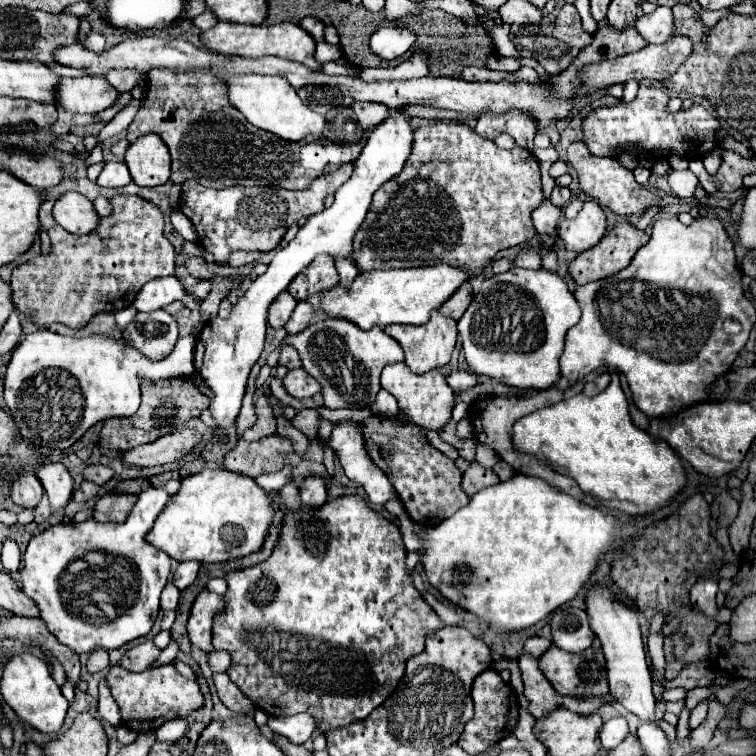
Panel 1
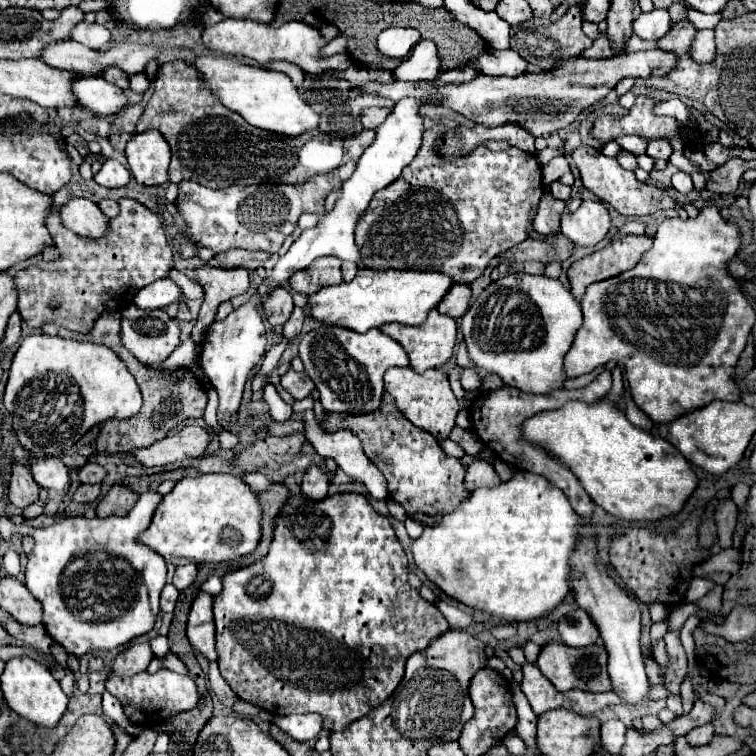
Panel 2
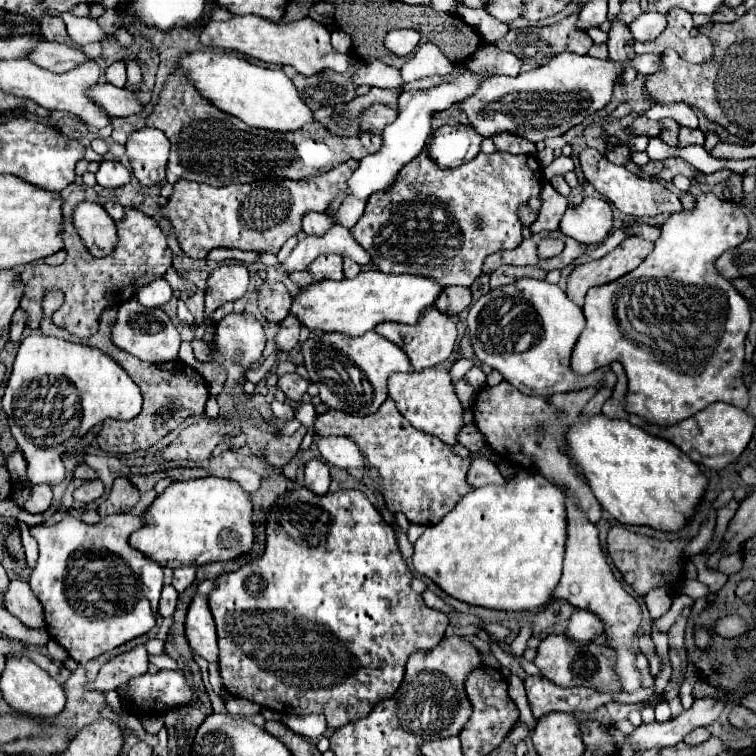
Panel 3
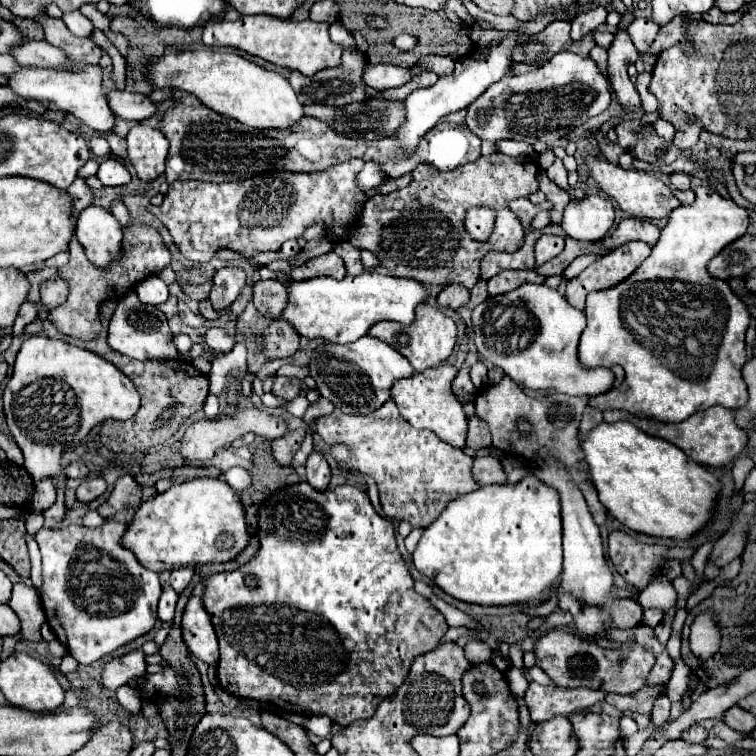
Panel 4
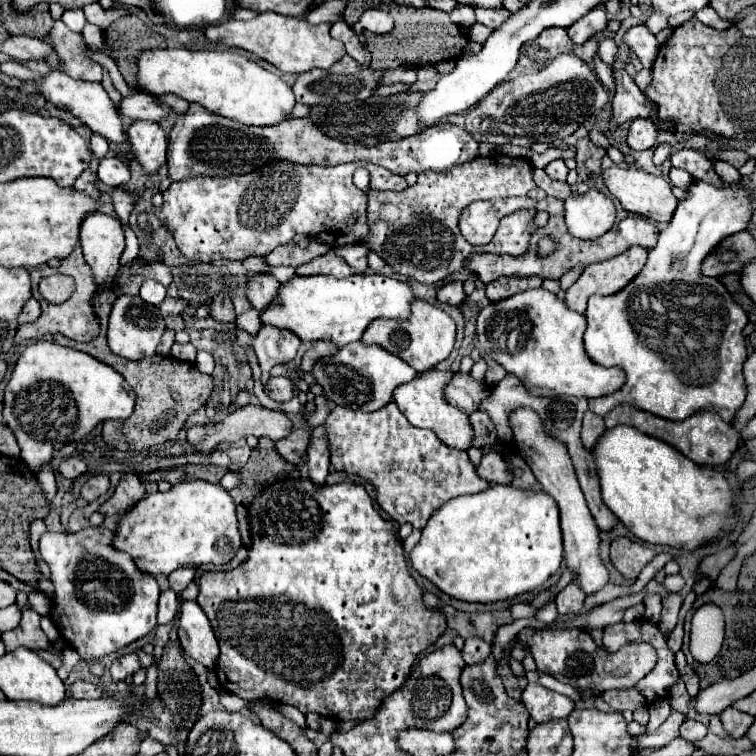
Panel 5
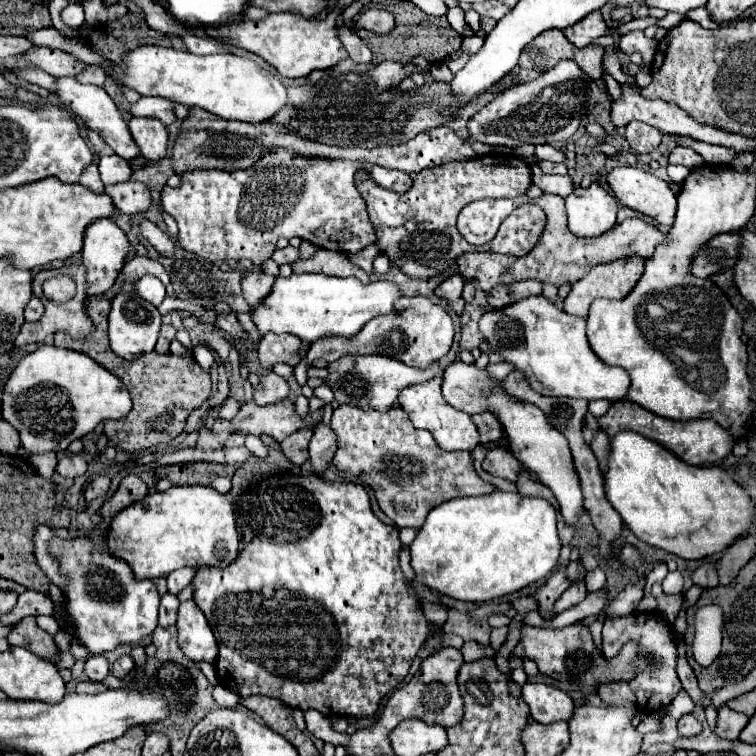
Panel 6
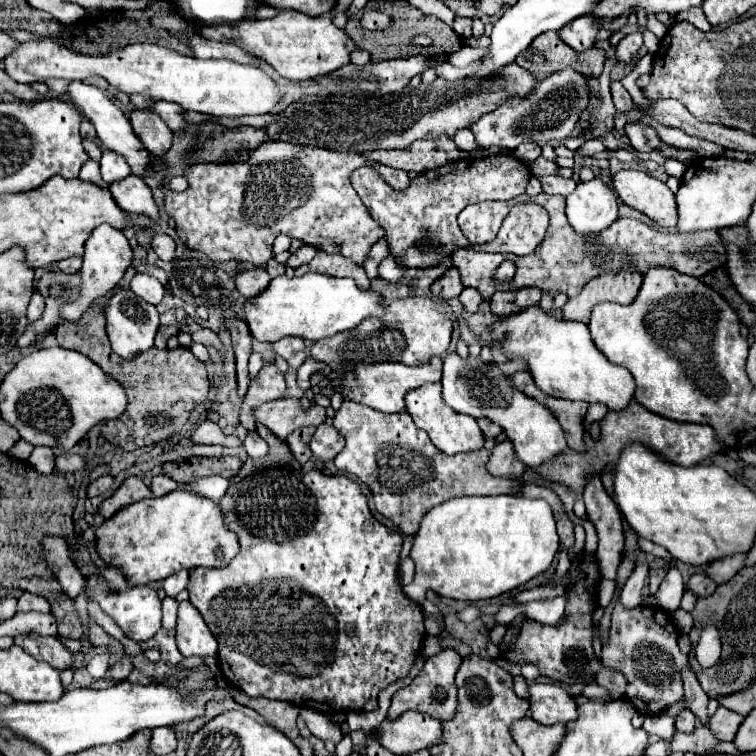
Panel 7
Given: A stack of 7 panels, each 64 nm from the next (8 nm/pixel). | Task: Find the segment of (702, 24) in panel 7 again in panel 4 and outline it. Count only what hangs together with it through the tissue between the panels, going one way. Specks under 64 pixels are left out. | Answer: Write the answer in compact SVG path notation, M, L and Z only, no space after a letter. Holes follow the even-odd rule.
M714 6L714 8L710 8L708 12L702 14L702 20L704 20L704 22L710 22L710 24L734 24L734 22L740 20L740 16L742 16L746 10L748 10L748 6L740 8L740 12L724 14L724 12L720 12L720 10Z

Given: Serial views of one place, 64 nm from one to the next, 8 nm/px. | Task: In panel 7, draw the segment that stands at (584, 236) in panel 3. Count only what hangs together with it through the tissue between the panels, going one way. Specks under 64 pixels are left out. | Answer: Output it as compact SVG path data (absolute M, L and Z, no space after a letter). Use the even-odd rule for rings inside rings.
M600 178L578 182L576 190L566 196L566 216L576 232L602 232L618 218L616 194Z

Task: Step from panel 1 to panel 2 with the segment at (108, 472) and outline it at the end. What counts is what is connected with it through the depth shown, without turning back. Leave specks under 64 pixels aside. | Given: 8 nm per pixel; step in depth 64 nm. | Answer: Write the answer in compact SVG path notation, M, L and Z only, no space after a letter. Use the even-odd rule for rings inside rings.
M86 462L80 470L78 470L78 478L80 482L88 482L88 484L100 484L106 476L106 470L98 464L92 464L92 462Z

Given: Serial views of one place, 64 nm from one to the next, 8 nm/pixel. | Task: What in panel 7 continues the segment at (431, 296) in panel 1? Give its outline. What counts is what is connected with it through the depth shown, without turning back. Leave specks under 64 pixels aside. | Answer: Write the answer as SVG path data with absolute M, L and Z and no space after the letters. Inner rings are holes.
M304 274L300 278L276 276L266 292L244 302L244 316L250 334L258 342L276 342L284 336L300 336L306 340L322 340L338 332L350 330L368 316L382 316L384 298L372 290L360 290L352 278L332 278L326 274Z

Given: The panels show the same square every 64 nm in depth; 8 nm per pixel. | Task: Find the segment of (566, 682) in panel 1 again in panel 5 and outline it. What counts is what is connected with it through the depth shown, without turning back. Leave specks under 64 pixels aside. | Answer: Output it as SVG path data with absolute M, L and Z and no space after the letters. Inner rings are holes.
M524 628L518 634L522 648L528 648L540 672L548 672L560 682L566 682L578 690L592 690L596 694L612 688L634 688L634 684L646 676L656 664L656 650L645 642L630 642L618 652L608 654L598 648L590 632L582 628L558 628L558 630L532 630Z

